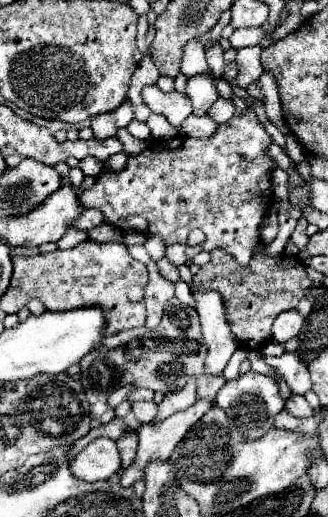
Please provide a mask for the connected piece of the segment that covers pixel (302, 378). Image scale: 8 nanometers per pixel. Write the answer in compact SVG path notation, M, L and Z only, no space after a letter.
M297 352L291 354L283 354L283 356L264 356L260 353L265 362L269 366L275 366L277 372L285 378L285 382L289 384L291 392L297 394L305 394L311 390L311 378L309 378L309 370L307 366L301 362L301 358L297 356Z

